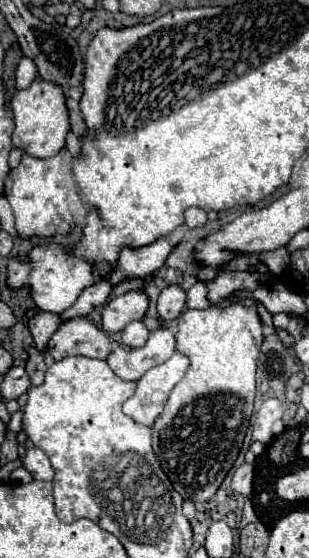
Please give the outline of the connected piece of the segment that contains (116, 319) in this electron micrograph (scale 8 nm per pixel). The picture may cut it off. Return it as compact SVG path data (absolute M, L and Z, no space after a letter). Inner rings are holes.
M129 291L111 299L103 309L103 329L107 333L121 331L127 323L143 319L149 309L149 297L145 291Z

